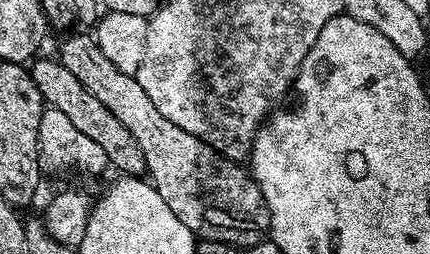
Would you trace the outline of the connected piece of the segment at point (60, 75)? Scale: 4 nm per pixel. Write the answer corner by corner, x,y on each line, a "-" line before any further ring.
58,59
38,60
30,65
29,71
37,90
41,90
44,105
61,110
86,138
91,138
102,146
108,154
112,169
116,168
119,174
127,178
142,177
147,171
145,154
141,154
141,146
137,146
133,134
129,134
129,130
125,130
125,126
121,126
121,122
117,122
117,118
113,118
113,114
109,114
109,110
105,110
105,106
101,106
101,102
97,102
93,94
89,94
89,90
83,88
81,82
77,82
77,78
73,78
73,74
69,74
69,70
65,70

